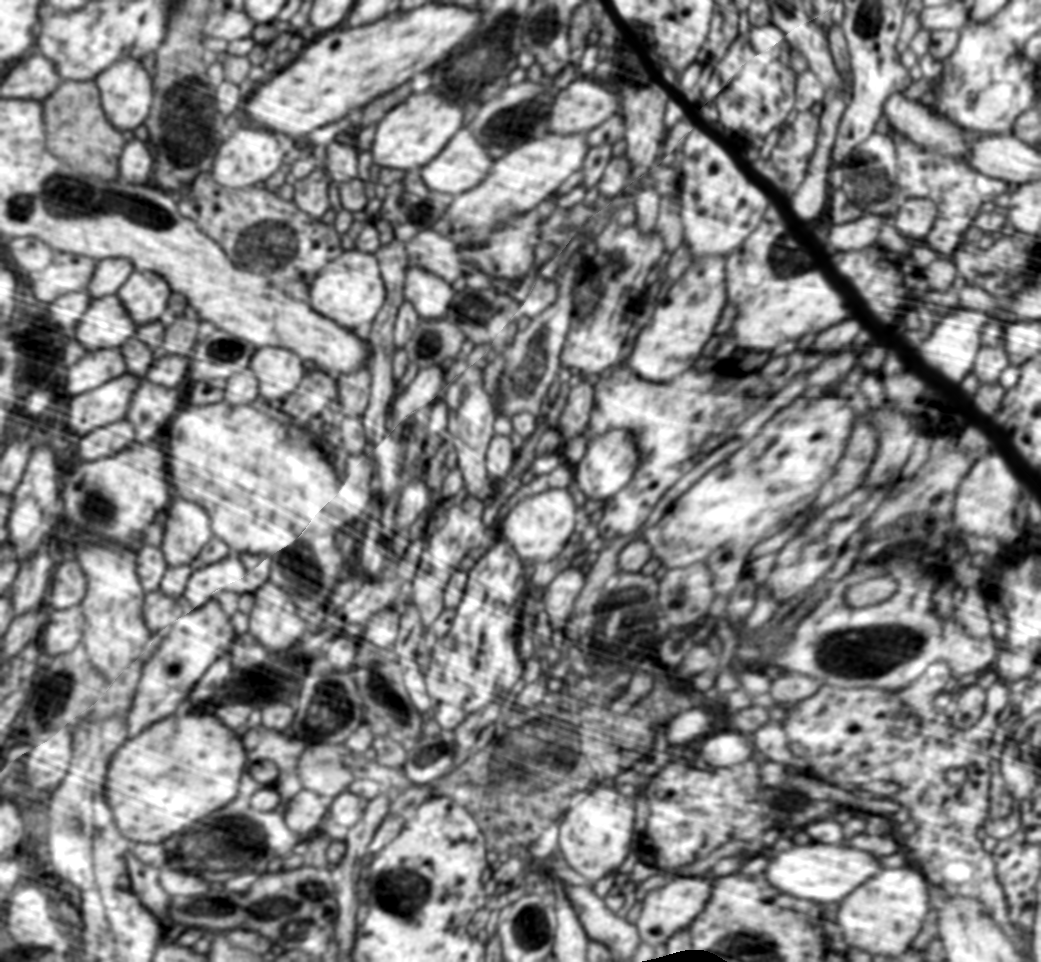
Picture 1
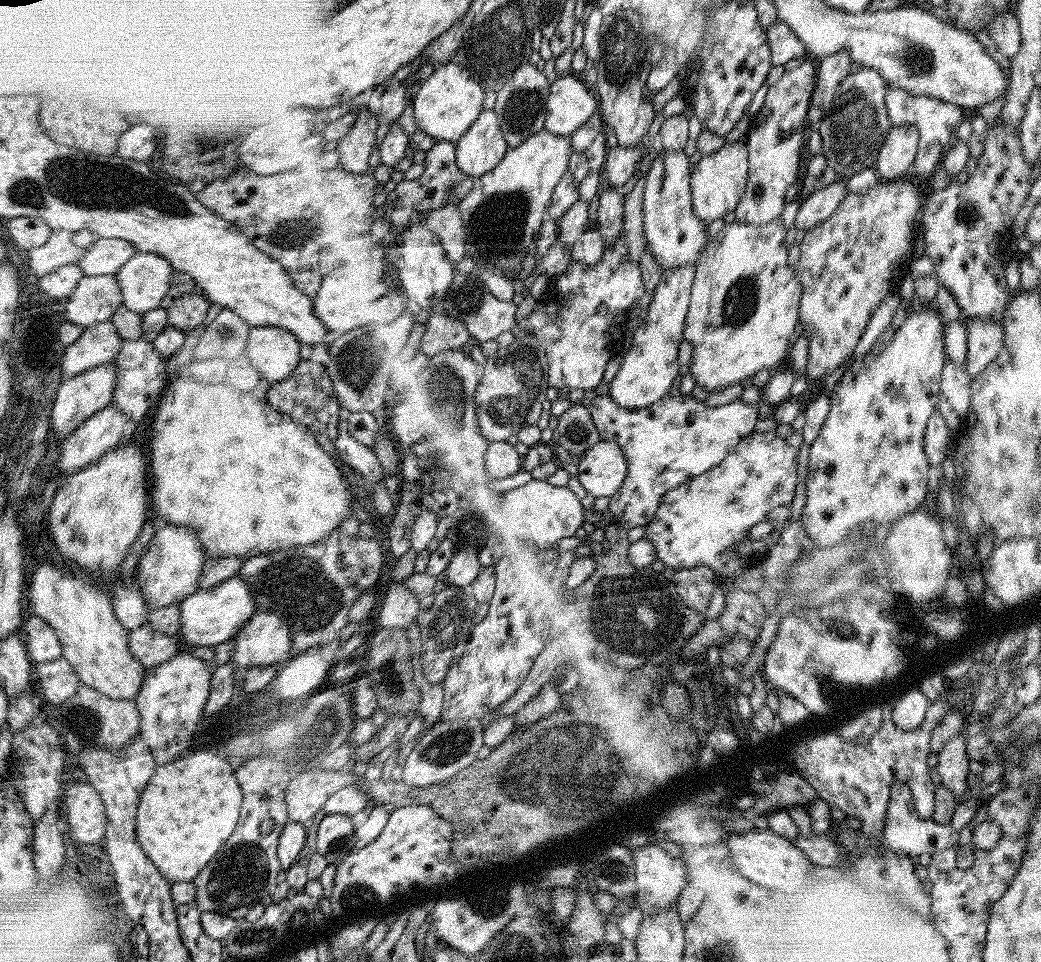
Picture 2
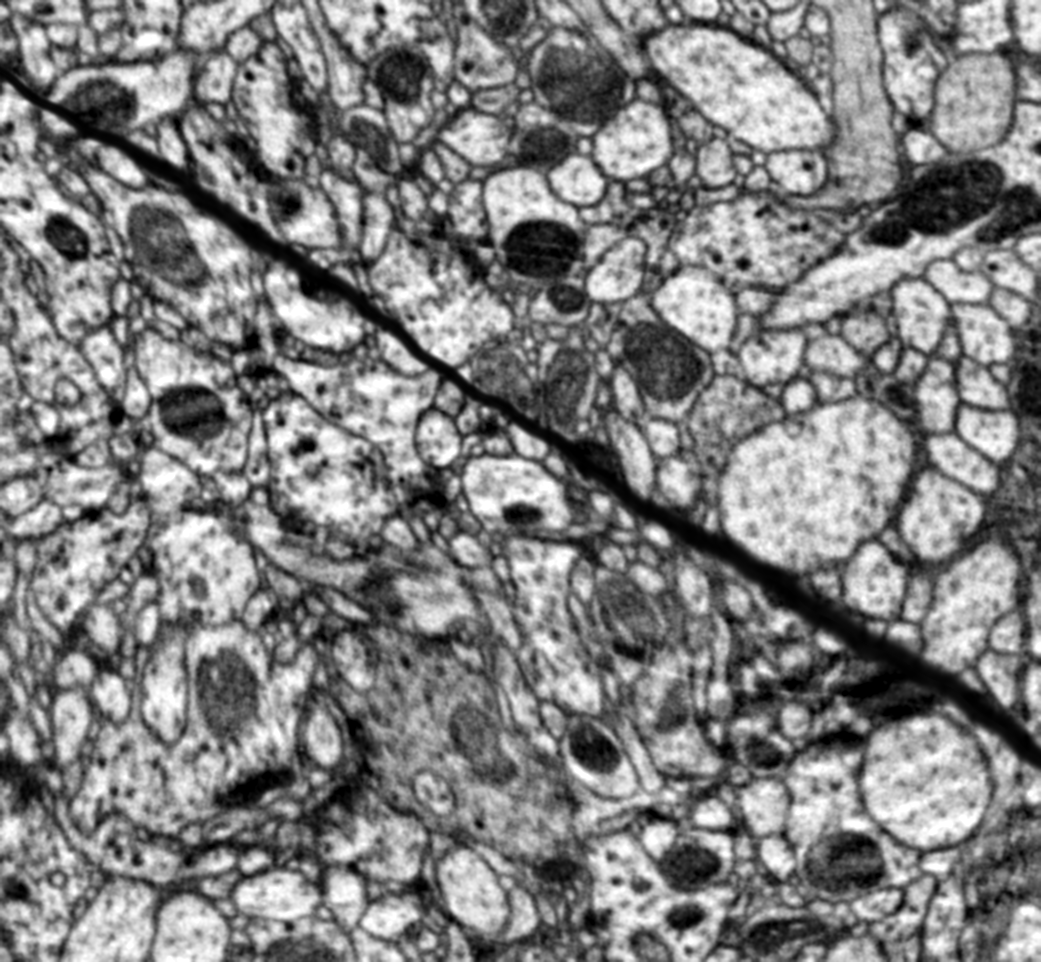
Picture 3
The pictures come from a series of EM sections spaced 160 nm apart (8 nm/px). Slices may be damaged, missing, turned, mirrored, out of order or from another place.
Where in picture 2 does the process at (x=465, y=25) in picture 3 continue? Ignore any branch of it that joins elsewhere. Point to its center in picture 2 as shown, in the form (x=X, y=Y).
(x=564, y=34)

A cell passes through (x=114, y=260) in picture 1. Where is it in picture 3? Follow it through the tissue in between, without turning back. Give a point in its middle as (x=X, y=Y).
(x=956, y=286)

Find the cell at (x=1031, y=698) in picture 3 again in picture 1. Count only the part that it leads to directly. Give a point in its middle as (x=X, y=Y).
(x=30, y=584)

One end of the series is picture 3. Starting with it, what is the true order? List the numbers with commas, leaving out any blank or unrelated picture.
3, 2, 1

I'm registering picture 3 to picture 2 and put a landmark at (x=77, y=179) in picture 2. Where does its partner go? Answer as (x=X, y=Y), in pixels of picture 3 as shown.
(x=967, y=191)

